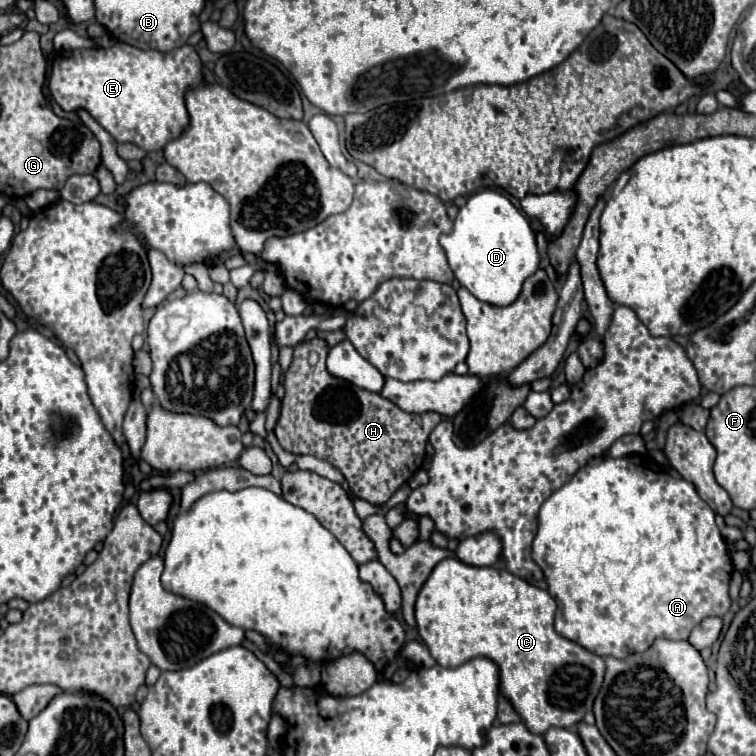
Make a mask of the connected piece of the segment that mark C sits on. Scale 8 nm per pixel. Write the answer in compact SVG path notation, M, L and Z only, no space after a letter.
M447 557L437 563L423 583L415 603L415 621L431 657L441 667L457 667L479 655L491 659L499 667L499 691L521 715L527 729L541 735L549 727L575 727L593 707L605 675L603 657L561 637L553 629L555 611L555 599L547 591L529 585L521 577L515 577L505 569L473 567L457 557Z

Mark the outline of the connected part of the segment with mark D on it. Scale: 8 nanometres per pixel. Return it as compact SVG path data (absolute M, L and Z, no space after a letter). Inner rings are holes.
M485 189L473 193L459 209L453 231L439 239L455 279L467 287L479 301L491 305L511 305L521 293L523 281L539 269L539 251L535 233L525 217L507 197Z

